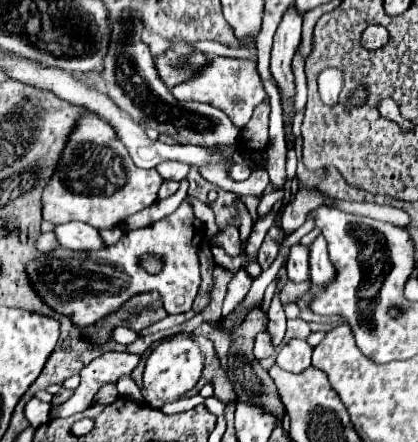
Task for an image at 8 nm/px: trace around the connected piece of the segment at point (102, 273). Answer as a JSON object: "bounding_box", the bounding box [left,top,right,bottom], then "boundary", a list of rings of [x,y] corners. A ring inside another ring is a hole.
{"bounding_box":[27,201,204,328],"boundary":[[[183,201],[175,213],[163,217],[147,227],[127,231],[115,245],[97,251],[71,251],[57,247],[49,253],[39,255],[27,263],[27,275],[35,287],[35,293],[59,315],[66,315],[81,328],[87,327],[113,313],[123,301],[135,293],[159,291],[167,313],[189,311],[199,291],[201,271],[197,247],[201,241],[204,224],[193,215],[193,207]],[[157,253],[165,265],[159,275],[149,275],[137,265],[139,255]]]}

